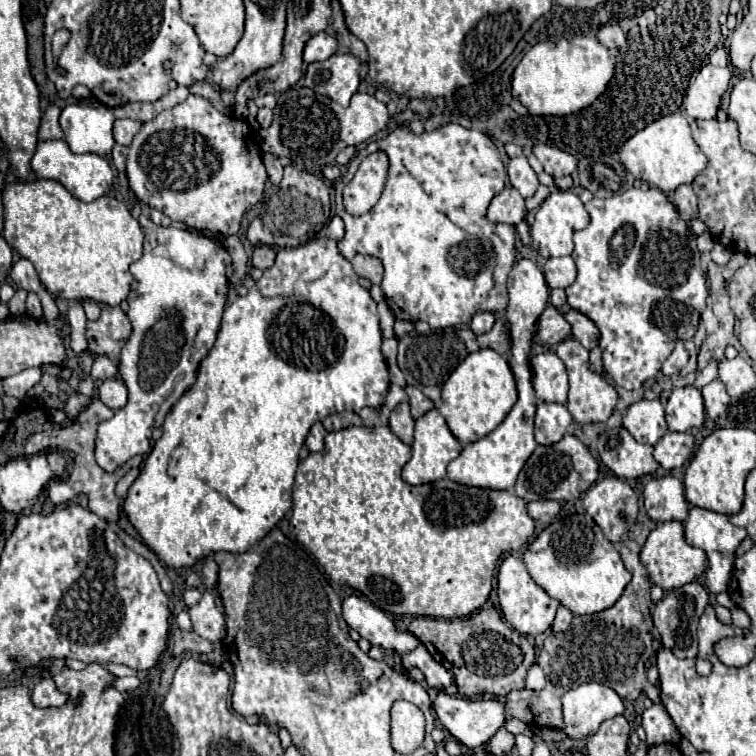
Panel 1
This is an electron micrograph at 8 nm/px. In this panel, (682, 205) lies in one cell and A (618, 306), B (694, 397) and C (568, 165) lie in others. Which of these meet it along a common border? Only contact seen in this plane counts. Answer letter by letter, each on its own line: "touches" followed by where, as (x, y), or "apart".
A: touches (678, 213)
B: apart
C: apart

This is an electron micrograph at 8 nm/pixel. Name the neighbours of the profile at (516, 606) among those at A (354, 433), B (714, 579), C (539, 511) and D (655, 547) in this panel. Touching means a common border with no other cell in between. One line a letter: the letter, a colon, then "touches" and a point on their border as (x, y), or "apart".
A: touches (511, 552)
B: apart
C: apart
D: apart

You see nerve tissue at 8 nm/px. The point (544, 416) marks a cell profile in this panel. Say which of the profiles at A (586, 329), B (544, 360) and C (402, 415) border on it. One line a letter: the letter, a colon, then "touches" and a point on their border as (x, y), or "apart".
A: apart
B: touches (552, 402)
C: apart

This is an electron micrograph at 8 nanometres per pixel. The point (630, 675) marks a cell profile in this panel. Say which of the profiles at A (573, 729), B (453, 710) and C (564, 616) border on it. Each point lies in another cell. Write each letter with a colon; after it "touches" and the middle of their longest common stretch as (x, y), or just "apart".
A: touches (588, 682)
B: touches (505, 709)
C: touches (563, 630)

